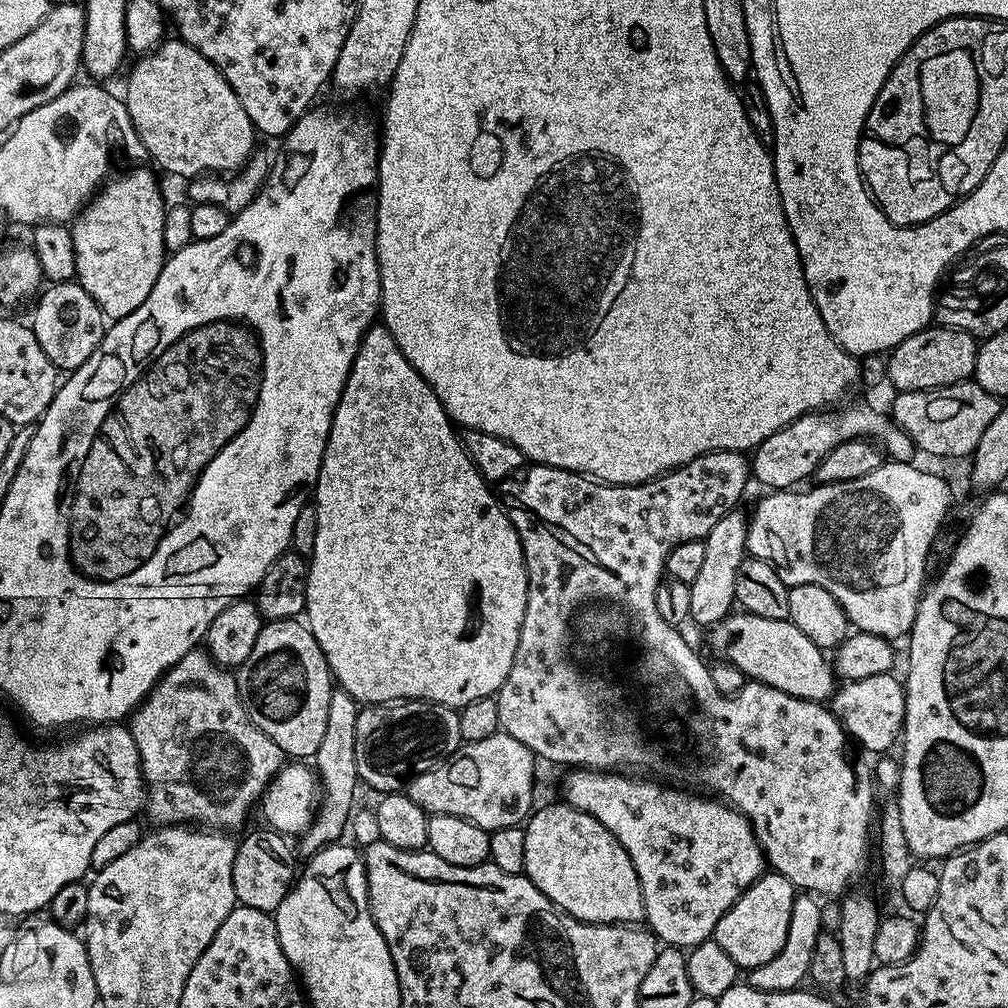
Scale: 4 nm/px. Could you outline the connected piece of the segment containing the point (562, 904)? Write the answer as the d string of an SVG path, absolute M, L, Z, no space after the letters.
M567 802L548 804L545 808L537 807L523 825L526 834L526 862L523 875L528 877L550 902L554 902L563 912L568 912L576 920L585 920L587 924L630 924L639 925L644 920L644 903L638 874L630 854L590 814L570 807Z

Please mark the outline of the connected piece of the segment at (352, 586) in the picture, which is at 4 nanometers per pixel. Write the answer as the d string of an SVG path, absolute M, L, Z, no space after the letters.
M373 323L360 340L360 348L356 351L336 412L332 415L330 434L316 479L314 503L318 514L318 535L314 538L314 550L307 561L308 581L304 603L306 623L326 658L333 681L361 705L429 700L459 710L478 698L495 697L510 674L510 666L518 650L518 638L528 597L528 571L524 565L524 551L497 493L482 478L482 474L478 474L455 430L457 431L447 410L436 397L436 391L405 358L383 323Z

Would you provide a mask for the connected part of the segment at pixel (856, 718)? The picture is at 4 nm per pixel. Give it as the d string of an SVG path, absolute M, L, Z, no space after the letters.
M874 674L874 678L858 678L841 683L830 697L830 710L845 733L868 752L884 754L892 743L901 739L906 714L905 685L896 674Z

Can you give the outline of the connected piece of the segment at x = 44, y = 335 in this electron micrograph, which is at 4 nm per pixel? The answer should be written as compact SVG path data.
M69 282L67 284L48 284L39 293L35 301L36 309L32 312L30 327L34 338L38 338L38 346L46 350L46 358L57 370L75 370L94 354L94 350L100 345L100 339L104 337L106 331L106 317L86 294L86 290L79 282Z

